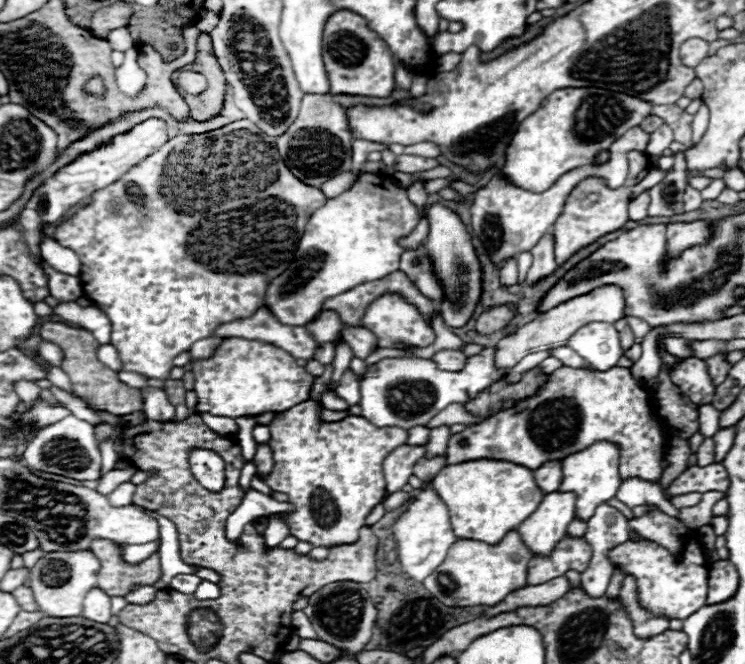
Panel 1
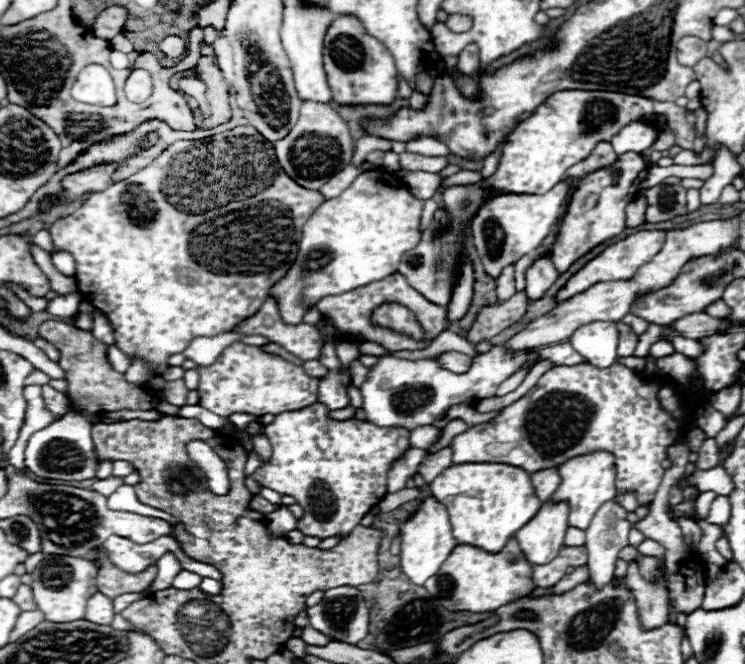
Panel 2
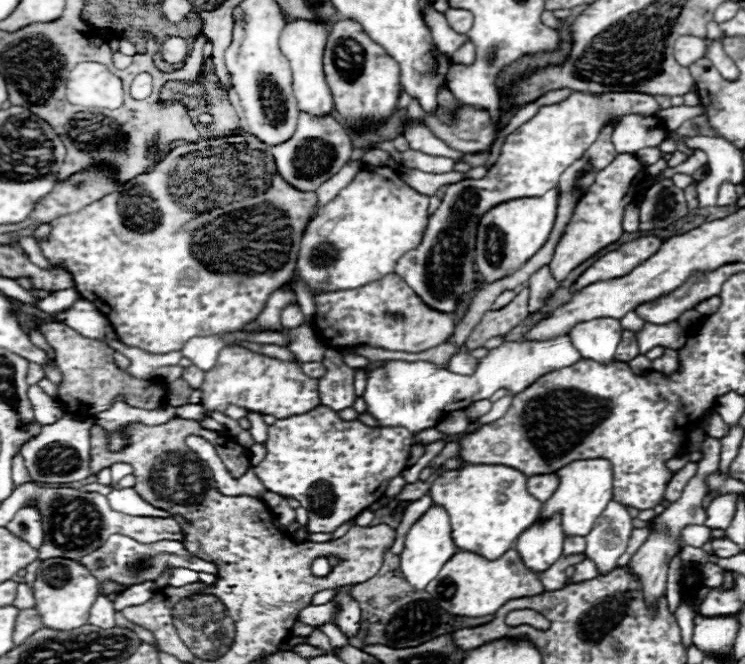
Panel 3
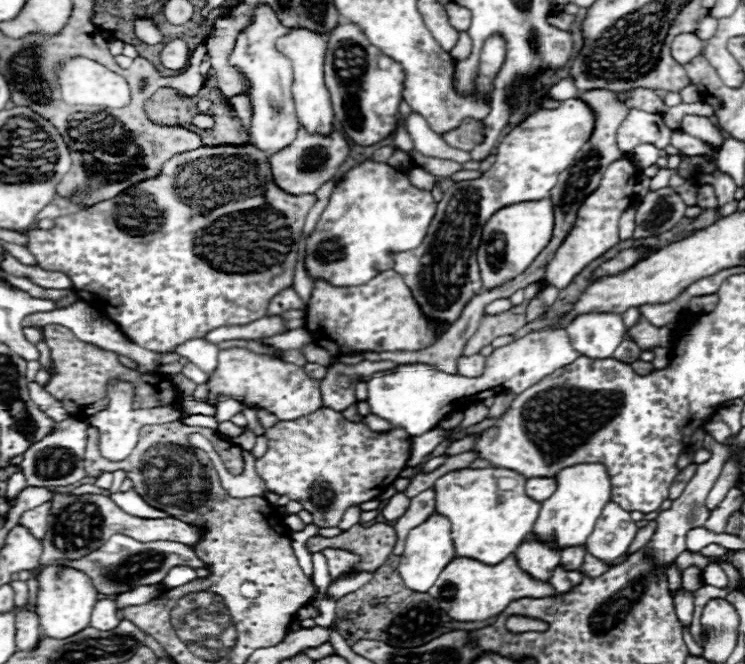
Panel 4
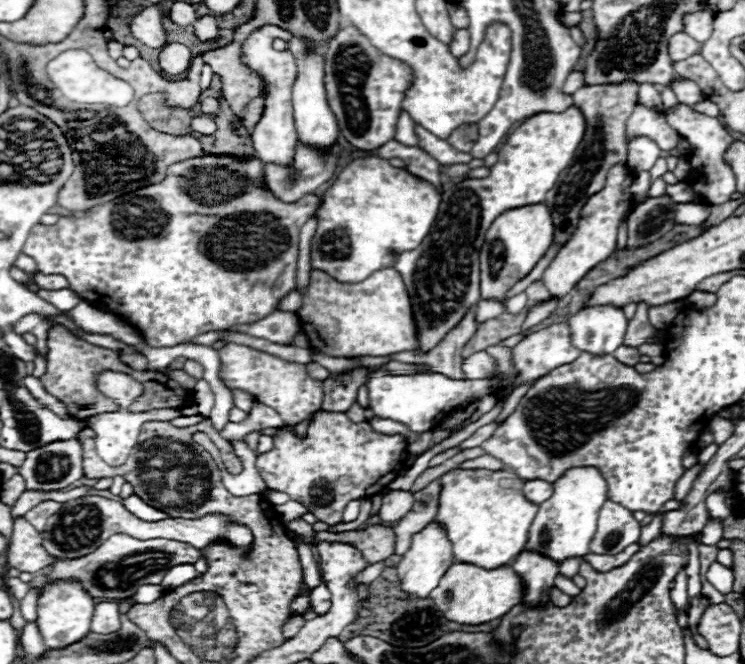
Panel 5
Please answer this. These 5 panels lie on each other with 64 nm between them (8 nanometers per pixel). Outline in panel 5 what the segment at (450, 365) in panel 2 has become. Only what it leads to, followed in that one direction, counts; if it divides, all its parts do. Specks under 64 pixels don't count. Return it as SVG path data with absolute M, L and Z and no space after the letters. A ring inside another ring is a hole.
M484 350L484 352L476 352L470 358L466 358L462 362L462 370L466 374L468 380L484 380L484 378L492 378L496 372L496 360Z

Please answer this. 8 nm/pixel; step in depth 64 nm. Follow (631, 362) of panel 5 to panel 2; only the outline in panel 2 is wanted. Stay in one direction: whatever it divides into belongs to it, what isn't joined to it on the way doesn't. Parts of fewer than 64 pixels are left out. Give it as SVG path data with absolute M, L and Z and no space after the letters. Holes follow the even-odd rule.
M618 324L618 330L620 330L620 344L618 344L618 358L628 358L628 356L634 356L634 350L636 350L636 342L638 342L638 336L626 326L626 324Z

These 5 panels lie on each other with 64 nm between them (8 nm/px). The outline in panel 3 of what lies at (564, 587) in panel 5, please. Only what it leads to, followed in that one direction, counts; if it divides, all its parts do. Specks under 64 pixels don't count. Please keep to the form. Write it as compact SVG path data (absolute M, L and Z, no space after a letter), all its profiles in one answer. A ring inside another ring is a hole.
M584 554L580 556L560 556L560 560L556 560L556 564L552 564L552 568L548 568L544 574L538 574L538 578L542 580L546 590L560 590L566 586L566 568L578 564L580 560L584 560Z

